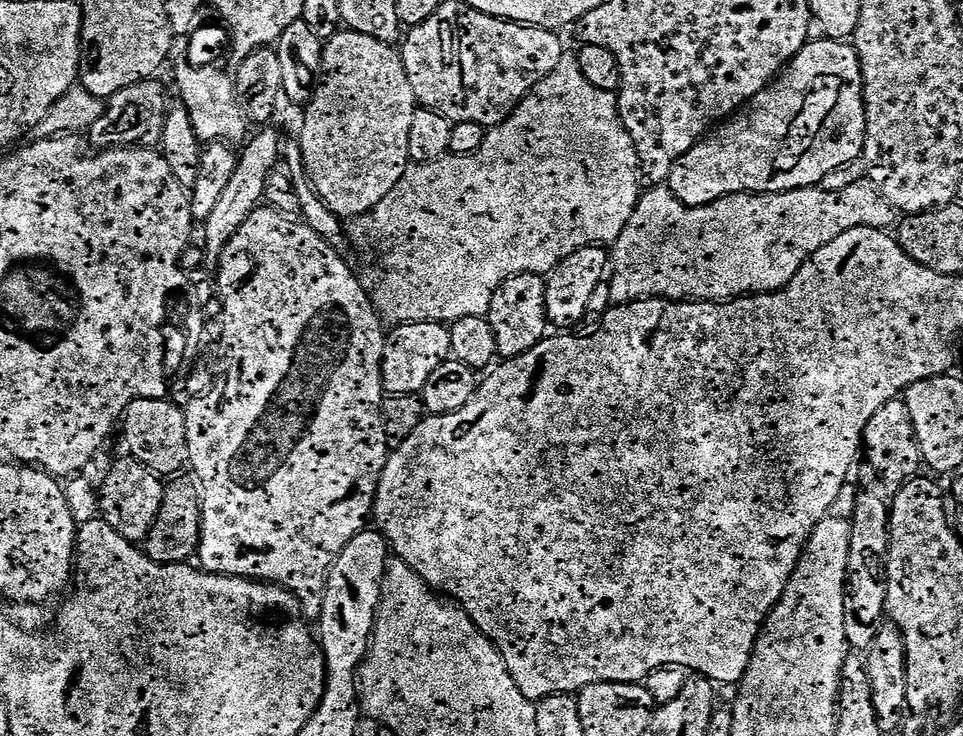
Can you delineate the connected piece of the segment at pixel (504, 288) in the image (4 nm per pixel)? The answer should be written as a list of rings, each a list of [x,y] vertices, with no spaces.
[[[527,272],[512,276],[494,294],[487,314],[488,325],[496,335],[496,354],[504,360],[513,360],[522,352],[529,352],[539,340],[545,339],[550,325],[546,314],[546,283],[543,275]]]

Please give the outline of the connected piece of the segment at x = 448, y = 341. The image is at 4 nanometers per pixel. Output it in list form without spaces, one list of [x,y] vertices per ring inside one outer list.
[[[427,320],[417,324],[397,324],[385,335],[380,377],[388,396],[414,396],[423,393],[426,378],[453,355],[452,334],[444,324]]]

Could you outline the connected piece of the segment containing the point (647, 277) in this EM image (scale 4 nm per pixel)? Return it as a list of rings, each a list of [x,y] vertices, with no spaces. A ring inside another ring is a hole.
[[[867,178],[837,192],[829,192],[820,186],[793,192],[739,192],[701,208],[686,206],[667,186],[652,188],[649,192],[647,189],[636,204],[634,214],[630,214],[630,222],[626,222],[622,234],[611,245],[607,288],[613,305],[649,298],[727,302],[761,292],[779,292],[816,251],[826,246],[826,242],[834,242],[838,234],[846,234],[846,230],[855,228],[888,230],[897,220],[896,209]]]

